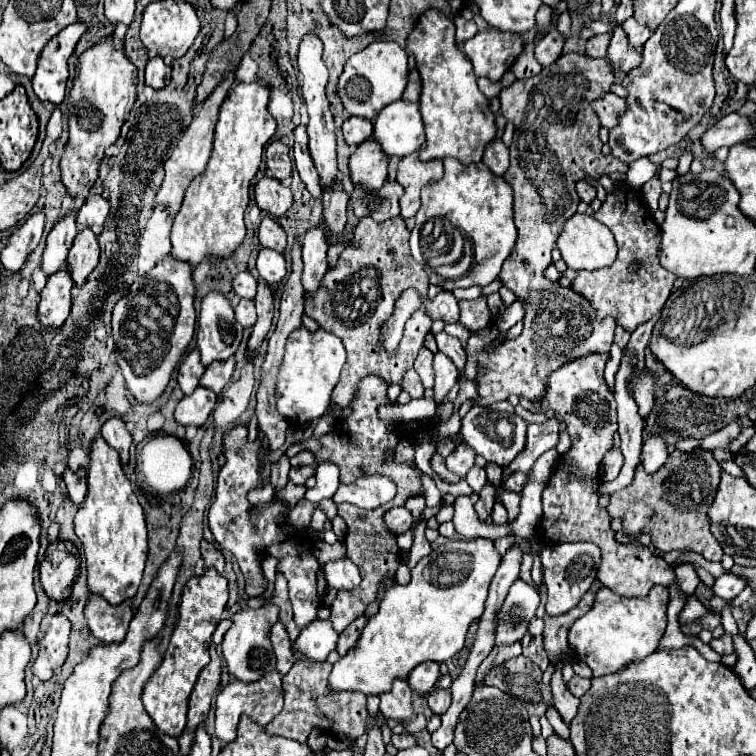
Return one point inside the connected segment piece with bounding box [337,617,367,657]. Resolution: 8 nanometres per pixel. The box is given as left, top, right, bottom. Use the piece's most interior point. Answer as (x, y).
(348, 639)

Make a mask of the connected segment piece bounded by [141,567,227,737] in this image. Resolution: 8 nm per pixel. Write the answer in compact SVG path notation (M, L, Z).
M207 567L203 575L191 577L183 587L183 597L179 605L179 621L171 635L169 647L163 655L161 665L145 683L143 689L143 705L151 719L155 721L157 729L179 737L185 721L187 721L187 699L195 687L195 681L201 669L209 663L209 645L211 635L221 621L221 615L227 605L227 579L215 571L215 567Z

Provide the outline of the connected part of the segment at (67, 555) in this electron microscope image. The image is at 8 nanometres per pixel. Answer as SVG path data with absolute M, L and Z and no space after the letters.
M59 541L49 545L45 561L39 567L41 587L49 599L65 601L71 595L79 571L79 551L71 541Z

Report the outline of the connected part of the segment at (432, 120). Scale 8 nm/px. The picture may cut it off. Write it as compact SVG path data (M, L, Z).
M429 11L421 17L415 31L407 39L409 51L417 59L421 73L421 115L427 133L427 147L419 153L421 161L455 157L463 165L479 163L485 147L495 139L495 115L489 109L489 99L477 89L477 77L471 61L459 51L455 41L455 25L443 13Z

